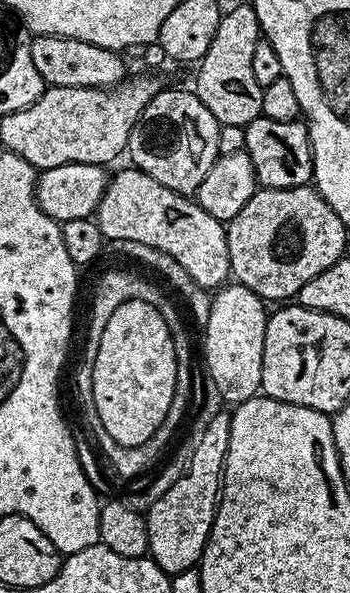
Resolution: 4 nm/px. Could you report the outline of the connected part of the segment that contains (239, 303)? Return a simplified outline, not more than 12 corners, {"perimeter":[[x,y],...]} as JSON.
{"perimeter":[[213,295],[206,370],[226,404],[262,388],[267,303]]}

